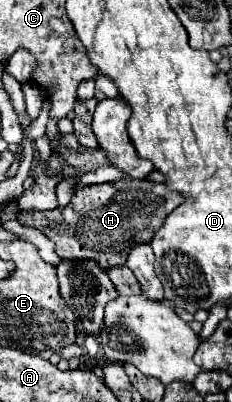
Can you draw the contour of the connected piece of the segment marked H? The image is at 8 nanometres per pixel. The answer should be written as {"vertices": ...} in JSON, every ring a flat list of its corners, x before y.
{"vertices":[[115,180,95,186,83,186,65,208,19,212,17,220,37,228,55,242,57,254,65,260,95,260,103,270,123,266,129,250,137,244,149,244,165,218,181,204,183,196,171,192,165,184,145,180]]}

